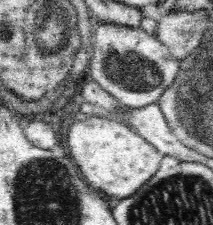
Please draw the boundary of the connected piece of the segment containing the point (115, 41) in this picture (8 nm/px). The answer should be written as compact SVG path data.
M95 22L93 33L88 79L108 91L122 107L138 108L157 103L164 91L176 81L180 60L174 59L155 35L148 35L140 27Z

